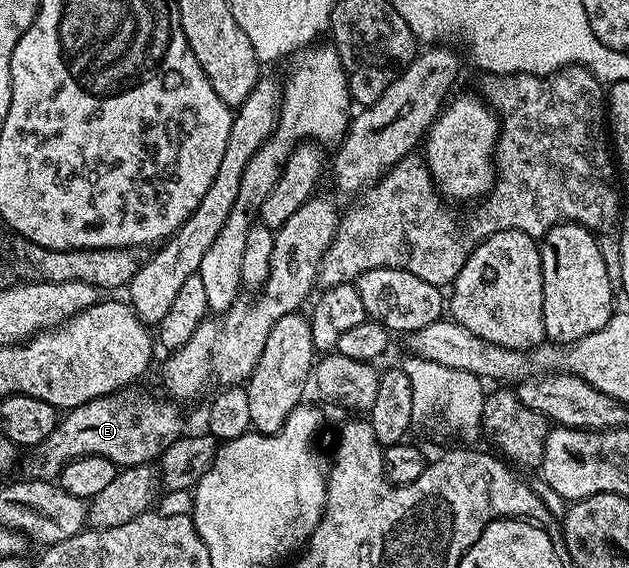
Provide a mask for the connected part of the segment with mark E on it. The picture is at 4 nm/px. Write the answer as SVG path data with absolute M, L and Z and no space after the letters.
M136 390L99 396L82 406L67 409L59 417L56 429L27 449L28 457L19 461L23 479L59 481L64 465L79 456L101 456L121 469L159 461L160 455L182 434L180 412L176 409L179 407L171 399L155 400L144 392L132 391Z

